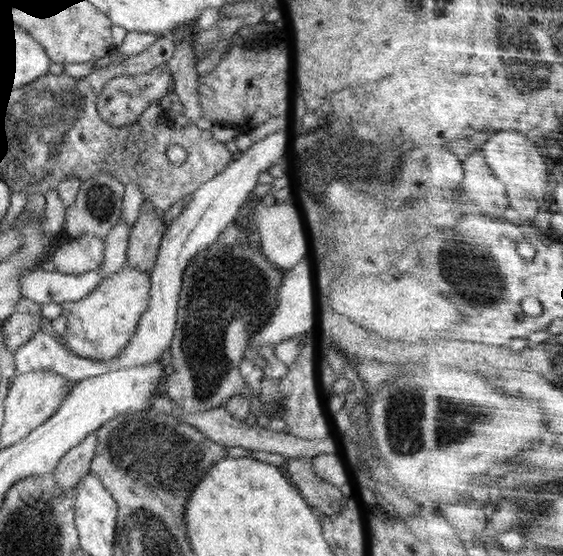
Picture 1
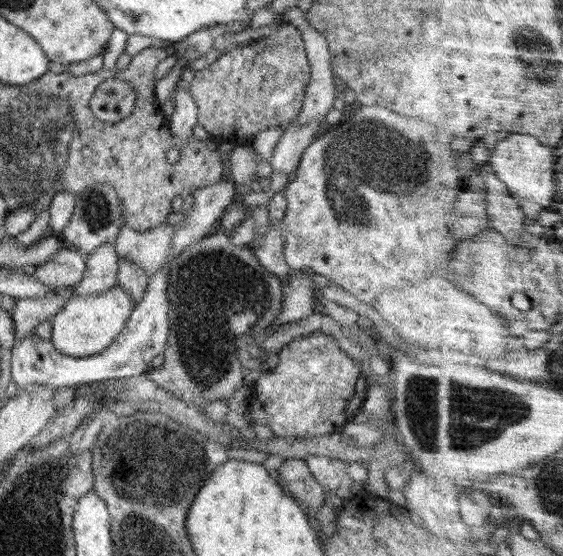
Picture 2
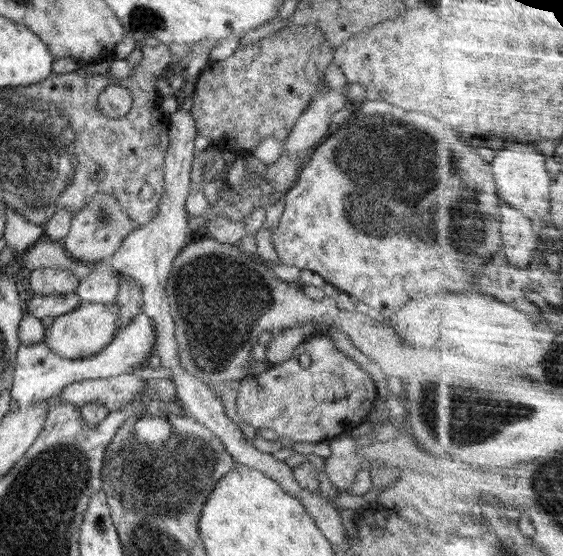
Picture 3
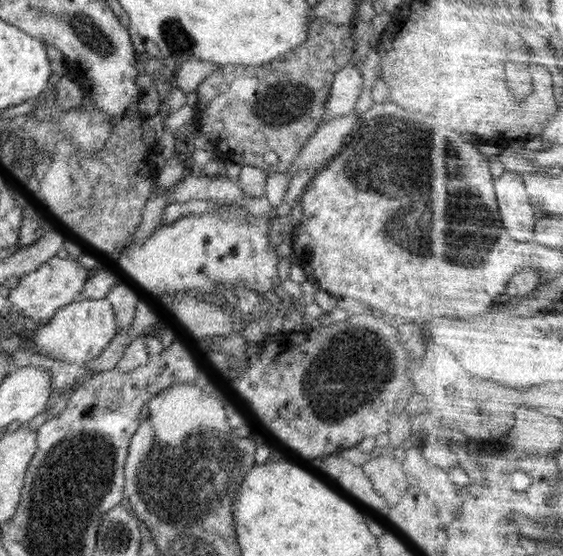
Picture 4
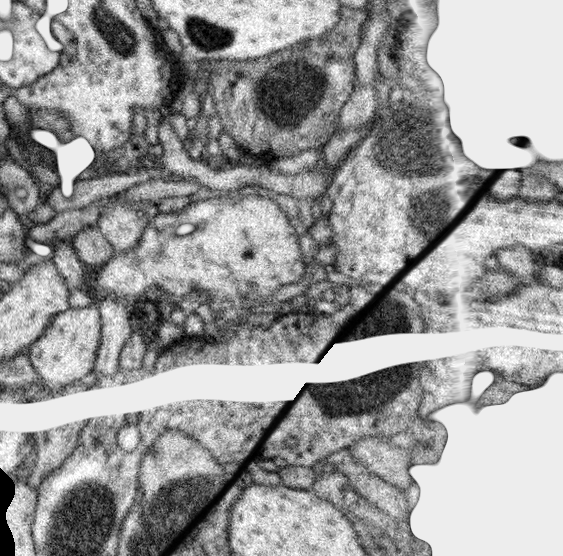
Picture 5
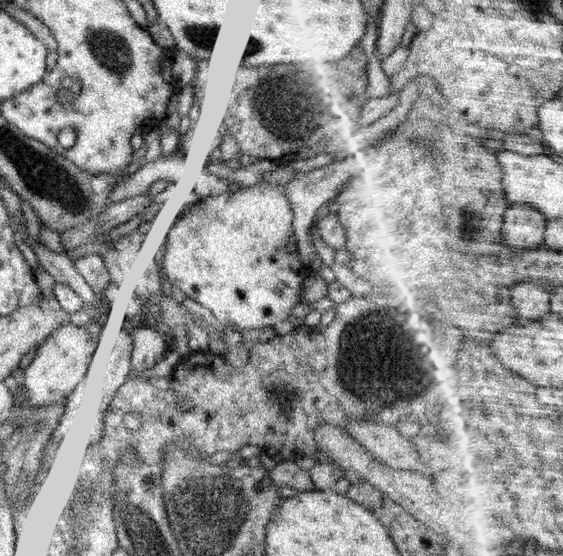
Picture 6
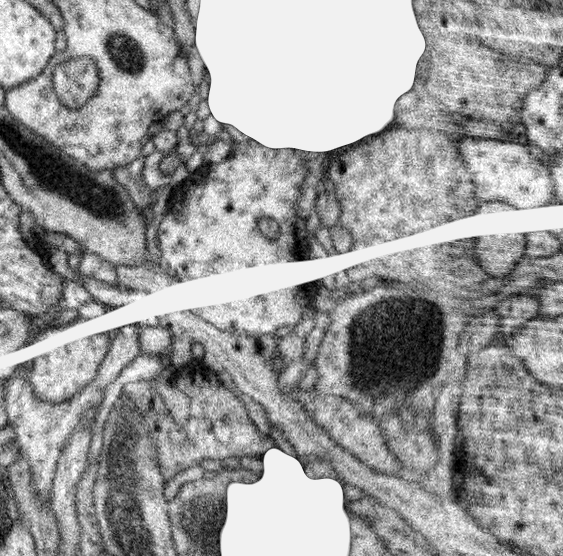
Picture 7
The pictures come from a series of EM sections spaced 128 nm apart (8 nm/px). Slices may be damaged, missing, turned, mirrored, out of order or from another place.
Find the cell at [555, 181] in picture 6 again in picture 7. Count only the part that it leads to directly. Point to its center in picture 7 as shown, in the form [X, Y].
[506, 172]

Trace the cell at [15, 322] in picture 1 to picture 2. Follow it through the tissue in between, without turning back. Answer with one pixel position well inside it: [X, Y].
[27, 315]

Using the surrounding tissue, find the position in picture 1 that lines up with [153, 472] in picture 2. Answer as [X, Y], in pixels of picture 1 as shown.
[164, 470]

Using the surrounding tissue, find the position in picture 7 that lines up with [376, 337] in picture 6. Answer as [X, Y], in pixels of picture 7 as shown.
[372, 336]

